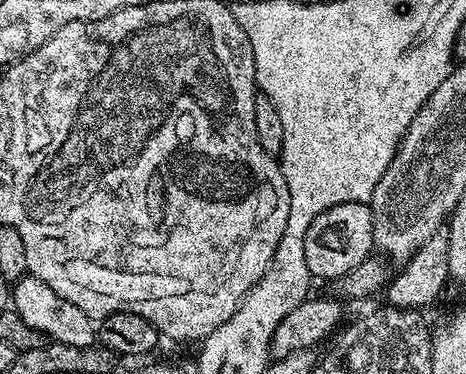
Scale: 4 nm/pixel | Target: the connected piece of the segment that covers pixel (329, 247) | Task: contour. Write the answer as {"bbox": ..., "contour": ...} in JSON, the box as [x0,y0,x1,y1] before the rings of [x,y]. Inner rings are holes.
{"bbox":[306,203,374,282],"contour":[[[367,203],[339,204],[330,206],[306,230],[306,264],[310,266],[313,277],[325,276],[328,282],[342,274],[354,270],[374,252],[374,222],[372,209]]]}

